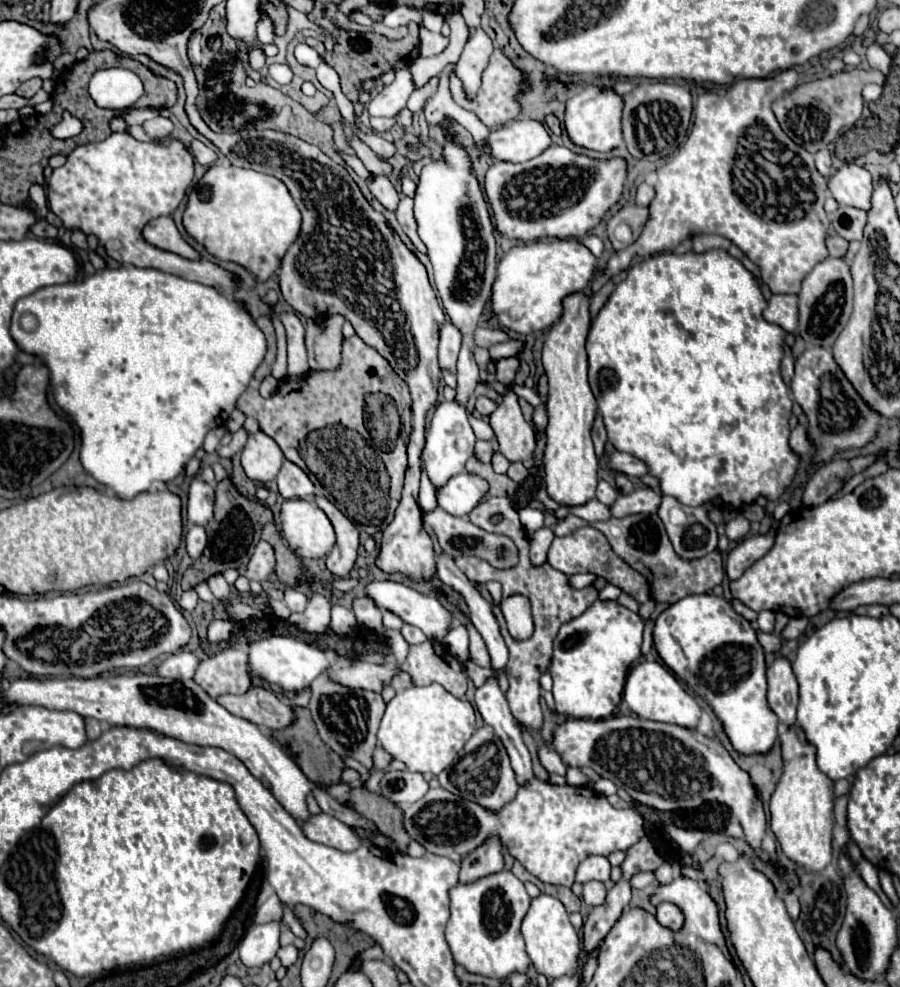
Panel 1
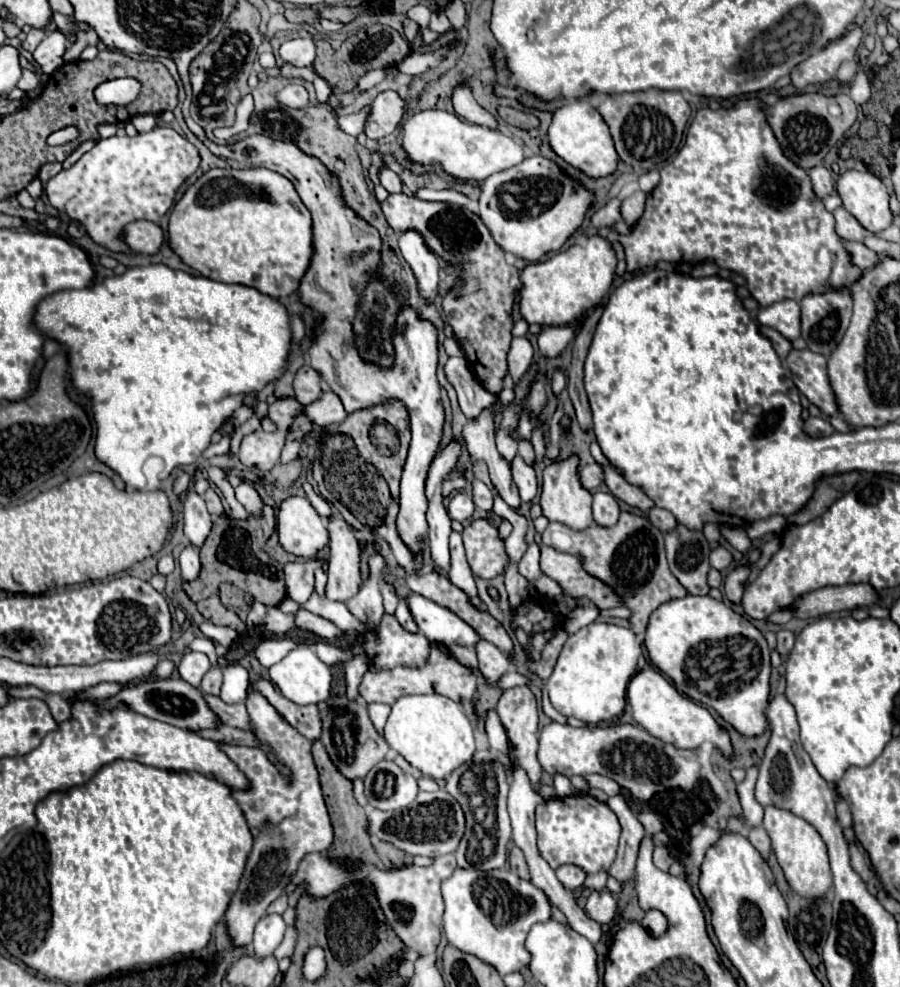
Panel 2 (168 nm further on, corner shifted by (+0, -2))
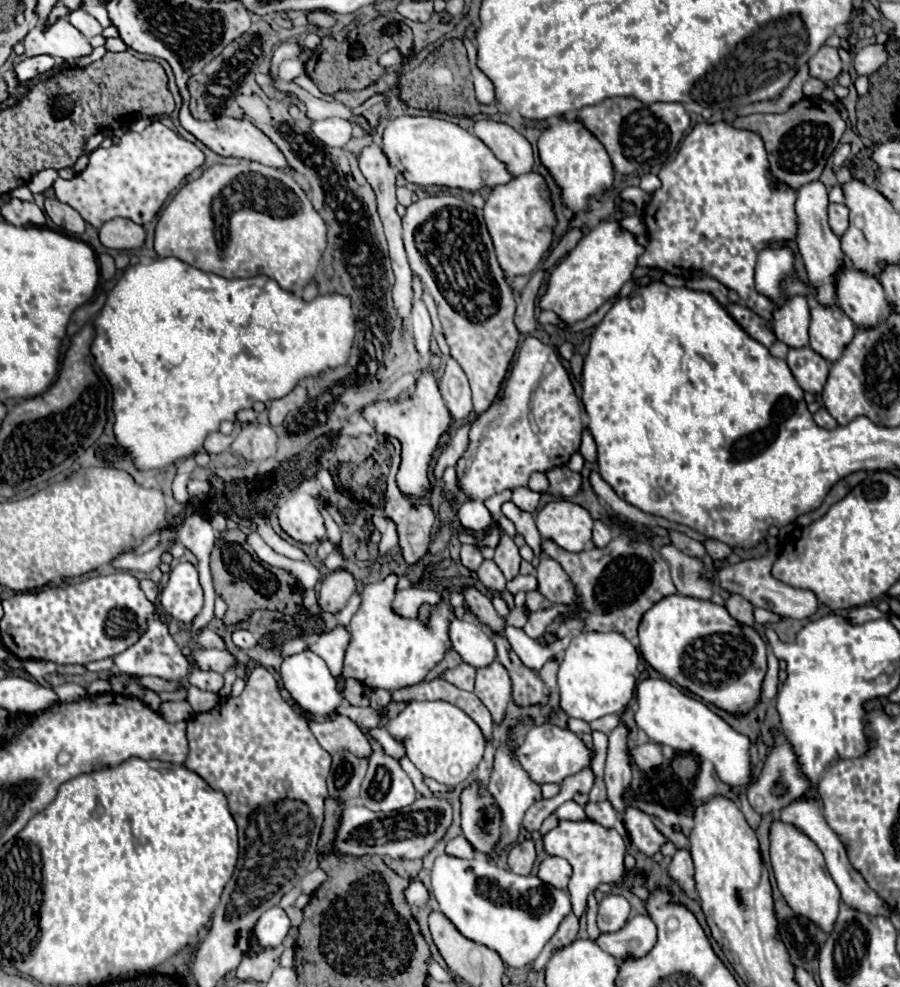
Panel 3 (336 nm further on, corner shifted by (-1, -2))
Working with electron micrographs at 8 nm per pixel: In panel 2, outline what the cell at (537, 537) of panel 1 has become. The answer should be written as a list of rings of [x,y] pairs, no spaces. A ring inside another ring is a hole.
[[[531,543],[523,555],[523,559],[519,561],[519,573],[527,579],[527,581],[535,581],[539,579],[543,573],[539,569],[539,545]]]

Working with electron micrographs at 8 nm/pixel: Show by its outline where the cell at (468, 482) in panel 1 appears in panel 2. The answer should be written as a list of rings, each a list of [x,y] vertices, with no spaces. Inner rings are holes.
[[[455,493],[449,499],[449,515],[455,521],[467,521],[471,519],[475,513],[475,503],[471,501],[471,495],[467,493]]]

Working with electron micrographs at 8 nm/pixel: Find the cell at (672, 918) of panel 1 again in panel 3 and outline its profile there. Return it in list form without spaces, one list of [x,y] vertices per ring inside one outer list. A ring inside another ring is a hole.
[[[636,915],[620,931],[616,931],[616,933],[600,933],[598,939],[596,939],[596,945],[600,949],[604,949],[606,953],[610,953],[612,957],[616,957],[618,961],[626,959],[628,955],[642,957],[654,947],[654,943],[656,943],[656,925],[654,925],[654,921],[648,915]]]

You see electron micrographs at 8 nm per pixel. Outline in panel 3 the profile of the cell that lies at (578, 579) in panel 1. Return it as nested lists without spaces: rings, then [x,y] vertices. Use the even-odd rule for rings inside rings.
[[[518,575],[516,579],[508,581],[508,591],[516,593],[516,591],[538,591],[538,579],[534,575]]]

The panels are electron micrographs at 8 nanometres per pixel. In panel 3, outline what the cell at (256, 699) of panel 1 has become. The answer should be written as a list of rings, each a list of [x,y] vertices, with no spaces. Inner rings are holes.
[[[292,705],[294,711],[308,723],[310,731],[314,733],[314,737],[318,739],[318,743],[322,745],[322,749],[326,749],[328,753],[332,751],[340,751],[340,747],[348,747],[350,751],[356,751],[356,755],[360,757],[368,757],[372,753],[368,739],[364,737],[364,733],[360,731],[360,727],[346,715],[336,715],[334,719],[324,719],[324,721],[312,721],[306,709],[302,709],[300,705]]]

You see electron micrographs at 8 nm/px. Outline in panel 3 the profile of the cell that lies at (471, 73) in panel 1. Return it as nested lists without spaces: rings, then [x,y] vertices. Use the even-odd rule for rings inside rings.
[[[486,117],[486,119],[474,121],[472,133],[478,139],[482,139],[500,161],[508,165],[508,171],[514,177],[532,169],[532,163],[534,163],[532,145],[514,127]]]

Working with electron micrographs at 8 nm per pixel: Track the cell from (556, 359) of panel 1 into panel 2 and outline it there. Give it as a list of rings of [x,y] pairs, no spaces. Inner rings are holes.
[[[569,457],[567,461],[555,461],[545,469],[545,473],[543,473],[543,491],[541,491],[539,505],[543,509],[543,515],[549,521],[563,523],[563,525],[571,527],[573,531],[583,531],[583,529],[593,525],[593,515],[591,515],[593,495],[581,485],[579,475],[577,475],[577,463],[579,463],[577,457]]]

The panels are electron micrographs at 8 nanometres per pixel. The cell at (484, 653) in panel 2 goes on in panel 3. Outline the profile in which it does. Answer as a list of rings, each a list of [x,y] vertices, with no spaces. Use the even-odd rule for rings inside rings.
[[[492,661],[488,667],[480,667],[474,693],[490,709],[492,719],[500,723],[504,719],[506,703],[512,697],[512,683],[508,679],[508,671],[504,671],[504,665]]]

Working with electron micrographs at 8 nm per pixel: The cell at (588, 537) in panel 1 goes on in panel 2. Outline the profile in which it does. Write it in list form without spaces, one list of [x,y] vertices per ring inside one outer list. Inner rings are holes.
[[[541,545],[541,571],[559,583],[563,593],[573,599],[587,597],[599,609],[611,609],[619,605],[617,595],[603,581],[587,575],[575,555]]]

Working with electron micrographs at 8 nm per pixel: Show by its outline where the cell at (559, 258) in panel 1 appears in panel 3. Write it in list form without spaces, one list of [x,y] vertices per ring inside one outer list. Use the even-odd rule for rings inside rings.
[[[602,221],[588,231],[584,239],[548,273],[548,285],[540,297],[542,311],[554,311],[564,323],[576,323],[594,313],[606,299],[614,297],[622,285],[630,279],[636,259],[642,255],[642,247],[634,235],[620,229],[616,221]]]

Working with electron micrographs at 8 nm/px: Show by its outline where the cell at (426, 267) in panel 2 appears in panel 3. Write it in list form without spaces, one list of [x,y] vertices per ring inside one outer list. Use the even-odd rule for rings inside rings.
[[[416,275],[412,279],[412,289],[414,289],[414,303],[412,303],[410,321],[412,321],[412,329],[414,329],[414,337],[416,337],[416,349],[420,351],[420,355],[428,355],[432,321],[430,321],[430,313],[428,313],[424,301],[422,301],[424,285],[422,285],[420,277],[416,277]]]

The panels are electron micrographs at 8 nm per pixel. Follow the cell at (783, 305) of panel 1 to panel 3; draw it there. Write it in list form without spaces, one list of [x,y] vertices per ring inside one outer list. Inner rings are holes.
[[[790,297],[778,305],[772,313],[772,327],[778,341],[788,347],[806,347],[808,345],[808,299]]]

